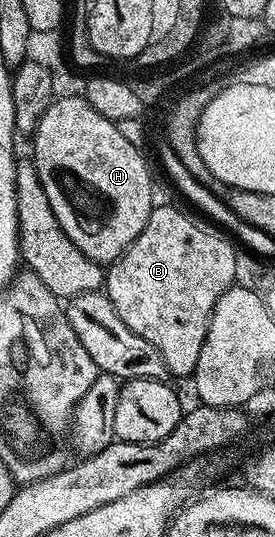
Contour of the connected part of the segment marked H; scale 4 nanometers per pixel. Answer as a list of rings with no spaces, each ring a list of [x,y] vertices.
[[[84,96],[55,97],[45,115],[41,115],[33,140],[35,170],[49,198],[49,207],[53,207],[53,215],[57,215],[57,223],[61,223],[61,231],[73,239],[81,255],[89,255],[98,265],[110,266],[130,247],[133,239],[141,235],[157,201],[151,194],[151,169],[139,154],[140,146],[129,143],[118,131],[116,122],[97,115]]]

